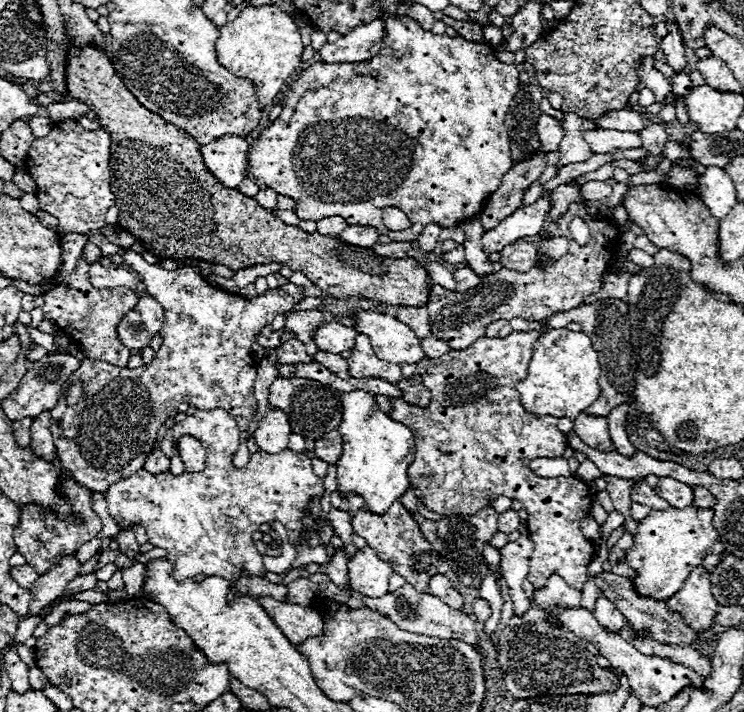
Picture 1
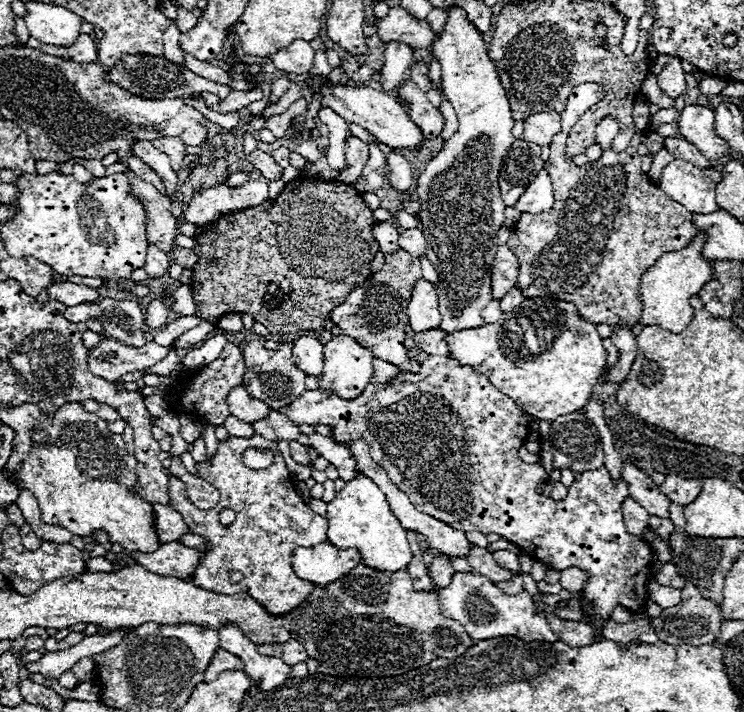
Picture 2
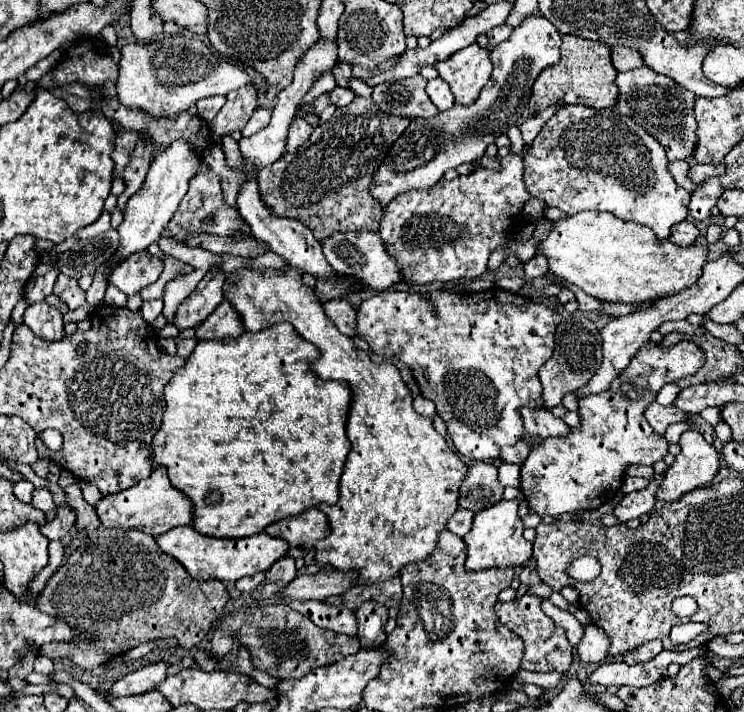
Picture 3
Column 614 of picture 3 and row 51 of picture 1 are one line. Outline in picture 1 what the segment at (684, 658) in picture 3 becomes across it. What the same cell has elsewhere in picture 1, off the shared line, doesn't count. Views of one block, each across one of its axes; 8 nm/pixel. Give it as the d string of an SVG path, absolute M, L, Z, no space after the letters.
M666 22L668 26L668 34L660 40L660 50L666 58L666 62L670 64L670 68L680 74L686 70L686 46L680 34L680 28L674 22Z

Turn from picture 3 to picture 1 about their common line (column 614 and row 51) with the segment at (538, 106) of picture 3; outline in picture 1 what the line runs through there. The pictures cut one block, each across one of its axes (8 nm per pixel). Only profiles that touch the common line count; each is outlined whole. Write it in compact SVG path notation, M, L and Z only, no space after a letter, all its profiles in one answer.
M70 46L68 66L66 66L66 86L68 94L74 100L88 104L102 124L102 128L112 138L112 154L110 154L110 190L116 196L116 206L120 208L118 224L130 232L150 254L156 258L168 260L202 260L210 264L224 264L230 270L238 272L256 264L278 262L288 266L290 270L304 272L318 288L322 288L332 298L372 298L394 306L426 306L430 278L424 266L414 258L386 258L378 256L372 248L360 248L338 240L336 236L320 236L308 234L298 226L286 226L278 218L274 218L268 210L264 210L254 198L240 194L238 190L224 188L206 168L200 154L200 144L186 134L182 128L168 124L158 114L146 110L122 84L116 70L112 68L110 58L96 50L94 46L84 48L82 52L76 46Z

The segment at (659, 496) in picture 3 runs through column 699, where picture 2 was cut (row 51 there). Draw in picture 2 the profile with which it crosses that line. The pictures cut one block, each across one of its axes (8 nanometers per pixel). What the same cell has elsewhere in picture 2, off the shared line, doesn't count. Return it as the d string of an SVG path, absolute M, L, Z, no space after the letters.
M458 6L448 8L448 18L444 24L444 30L434 38L432 54L440 62L442 68L442 90L446 100L454 106L454 112L458 116L458 130L456 134L444 144L444 148L434 156L426 170L418 178L418 202L420 202L420 222L422 232L426 234L426 240L430 242L428 260L432 262L434 270L440 276L440 282L436 286L438 298L440 298L440 314L442 314L442 330L454 332L464 328L482 326L484 320L480 316L480 310L486 306L486 302L492 300L490 290L490 266L494 260L494 254L498 250L496 232L504 224L504 202L500 198L498 190L498 176L500 166L506 150L514 142L512 136L512 110L506 96L506 90L500 84L500 76L496 72L496 66L492 64L488 56L488 46L482 38L482 34L476 30L476 26L466 18L466 12Z

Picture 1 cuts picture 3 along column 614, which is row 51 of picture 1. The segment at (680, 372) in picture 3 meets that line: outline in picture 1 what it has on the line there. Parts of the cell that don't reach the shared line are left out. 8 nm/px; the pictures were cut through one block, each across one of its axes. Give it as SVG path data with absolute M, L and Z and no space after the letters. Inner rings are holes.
M386 12L380 14L380 20L384 22L384 40L382 40L382 48L380 54L374 56L374 60L370 60L370 72L368 74L354 74L350 80L336 80L330 82L324 88L318 90L306 90L304 96L300 98L300 102L294 108L294 114L290 120L282 118L281 115L272 120L256 138L256 142L250 146L250 154L248 154L248 170L250 174L258 180L258 184L270 186L274 188L278 194L290 196L296 206L294 212L298 214L300 220L322 220L322 218L330 218L334 214L346 218L348 224L362 224L362 226L374 226L376 230L380 230L380 234L390 236L394 242L412 242L420 236L422 228L426 228L428 224L440 224L444 228L454 226L458 222L464 222L466 218L472 218L476 214L482 212L484 202L488 200L488 196L498 188L502 176L512 168L512 160L510 160L510 138L508 138L508 130L504 126L504 116L508 110L508 104L512 102L512 98L516 96L516 92L520 90L520 80L518 80L518 70L516 64L502 64L494 58L494 48L490 44L480 44L480 42L468 42L462 36L458 38L450 38L446 34L432 34L430 30L422 30L418 26L418 22L414 22L408 16L390 16ZM386 206L396 206L400 208L408 220L410 220L410 228L394 232L388 230L382 222L382 212Z

